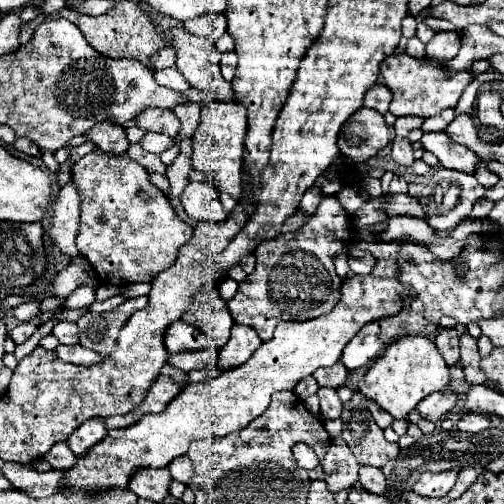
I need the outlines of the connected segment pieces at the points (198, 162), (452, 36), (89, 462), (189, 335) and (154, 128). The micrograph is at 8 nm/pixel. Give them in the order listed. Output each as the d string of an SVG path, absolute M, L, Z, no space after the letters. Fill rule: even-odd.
M210 102L202 106L200 112L200 122L198 128L194 132L192 138L192 166L200 172L204 172L208 176L210 184L216 184L222 192L230 194L234 200L238 200L242 188L240 188L240 180L242 180L242 166L244 166L244 138L248 132L248 112L242 104L238 102Z
M441 31L426 45L426 56L445 63L456 56L460 46L460 35L457 32Z
M350 276L344 284L342 284L342 296L338 306L334 306L334 310L328 316L320 316L308 322L282 322L276 326L274 330L274 338L270 342L262 342L260 348L238 368L230 368L230 370L222 370L218 376L198 382L198 384L186 384L186 388L166 406L164 412L160 414L146 414L138 424L134 424L132 428L124 428L124 430L108 430L106 438L100 440L94 448L90 448L86 452L86 456L78 458L76 466L72 466L68 470L68 478L66 484L68 488L64 490L64 494L70 494L74 490L106 490L106 488L126 488L130 476L138 470L138 468L162 468L168 466L170 460L184 456L188 452L190 442L194 440L202 440L202 438L210 438L210 436L226 436L232 432L242 430L246 424L250 424L256 416L260 416L268 404L270 404L270 396L276 390L294 390L294 386L310 376L314 370L318 370L320 366L332 366L340 360L344 346L358 334L358 330L372 320L380 320L384 316L392 316L396 312L400 312L402 308L402 296L414 296L416 292L402 286L396 278L376 278L376 276Z
M176 320L164 332L164 346L170 354L176 354L176 352L184 352L184 350L210 348L210 340L198 328L190 326L182 320Z
M148 108L146 112L138 114L138 126L148 132L164 132L172 138L172 136L178 136L180 120L172 110L160 112L160 108Z

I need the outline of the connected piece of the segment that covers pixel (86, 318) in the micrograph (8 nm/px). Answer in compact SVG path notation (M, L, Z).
M140 296L140 298L130 298L122 306L108 312L100 312L100 314L84 312L76 322L80 328L80 344L102 356L108 356L116 346L120 328L136 310L142 310L146 304L148 298Z

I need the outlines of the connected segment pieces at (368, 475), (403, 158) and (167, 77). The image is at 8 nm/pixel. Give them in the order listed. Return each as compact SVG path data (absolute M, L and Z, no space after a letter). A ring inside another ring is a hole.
M360 466L360 484L374 494L386 494L386 480L380 468L374 466Z
M398 136L394 138L394 142L392 142L392 160L398 162L400 166L412 166L412 162L416 158L414 158L414 150L412 150L408 140L398 138Z
M164 68L164 70L154 70L154 80L158 80L158 84L172 88L176 92L184 92L190 88L190 84L186 82L186 78L182 76L182 72L178 72L178 68Z

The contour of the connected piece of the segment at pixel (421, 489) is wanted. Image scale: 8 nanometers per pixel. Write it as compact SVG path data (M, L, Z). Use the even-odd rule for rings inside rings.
M450 468L440 474L422 474L422 478L412 486L412 490L416 494L430 496L430 498L446 496L446 492L450 492L454 488L458 474L460 474L460 468Z

